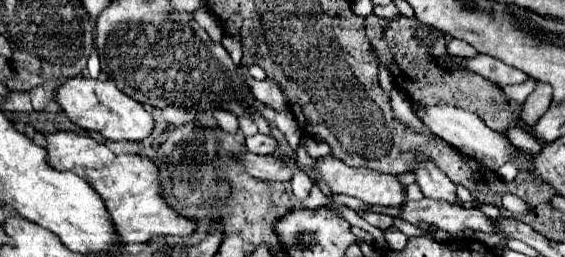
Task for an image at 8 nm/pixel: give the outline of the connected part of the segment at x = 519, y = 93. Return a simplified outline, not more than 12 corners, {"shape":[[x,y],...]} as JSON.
{"shape":[[530,78],[526,84],[502,86],[506,96],[524,102],[534,90],[536,82]]}

